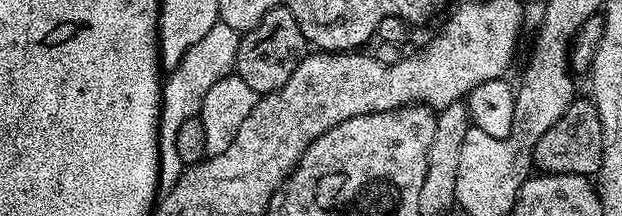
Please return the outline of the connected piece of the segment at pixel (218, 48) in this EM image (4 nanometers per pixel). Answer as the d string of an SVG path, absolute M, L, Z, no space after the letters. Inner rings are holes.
M216 21L215 25L206 31L203 38L198 39L193 47L179 61L176 69L169 72L161 88L160 121L157 125L159 139L159 183L157 190L161 194L173 189L181 177L184 166L176 150L178 130L186 119L199 116L201 105L208 93L208 89L227 75L233 74L236 65L238 47L241 34L232 27ZM169 77L169 79L168 79Z

